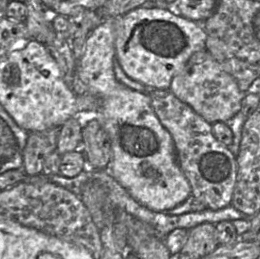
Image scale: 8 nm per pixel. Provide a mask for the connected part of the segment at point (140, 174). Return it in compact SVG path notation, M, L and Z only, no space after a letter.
M106 17L90 32L77 71L88 93L101 100L94 117L111 140L112 158L107 170L138 203L164 212L183 203L191 195L191 187L177 162L173 138L151 107L149 94L132 90L115 77L115 18Z

